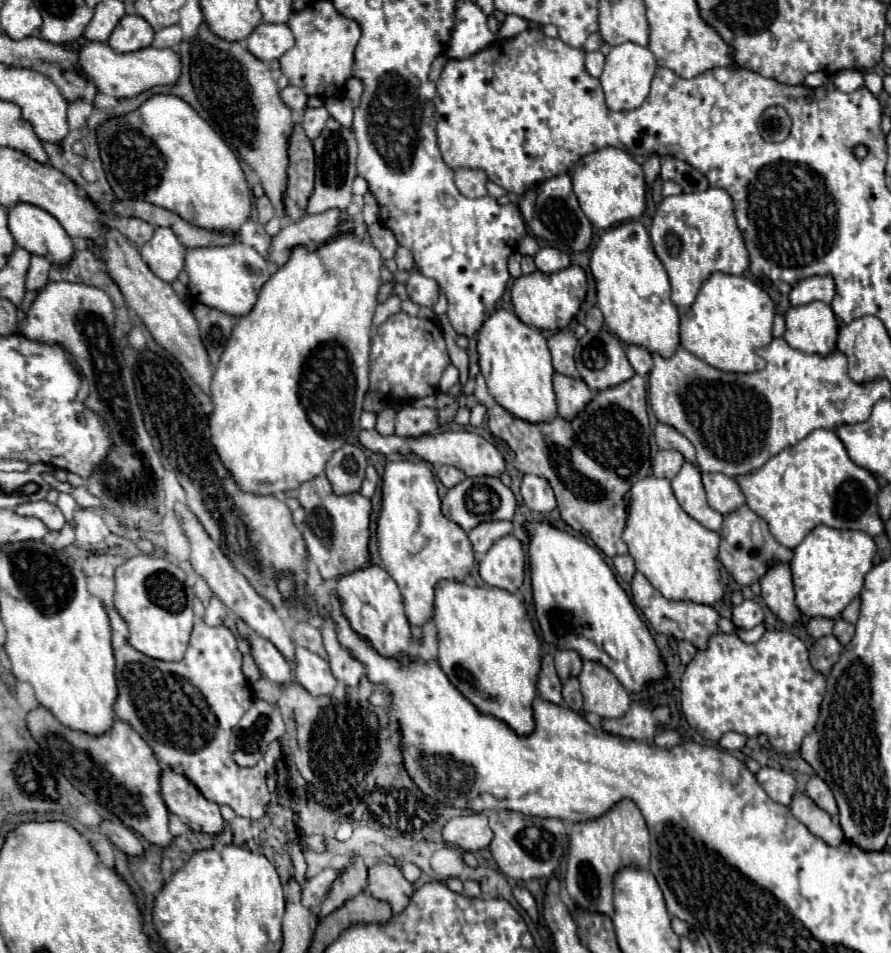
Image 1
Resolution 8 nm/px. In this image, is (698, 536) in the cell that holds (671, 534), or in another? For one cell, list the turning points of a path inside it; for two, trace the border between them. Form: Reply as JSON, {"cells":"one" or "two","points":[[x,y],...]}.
{"cells":"one","points":[[673,527]]}

